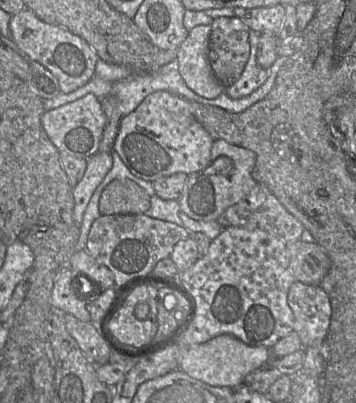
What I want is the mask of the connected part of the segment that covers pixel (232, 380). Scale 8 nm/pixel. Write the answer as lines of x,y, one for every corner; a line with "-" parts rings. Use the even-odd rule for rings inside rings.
230,334
218,335
204,343
184,349
178,367
190,377
215,387
245,386
244,378
262,366
270,365
270,348
250,346

